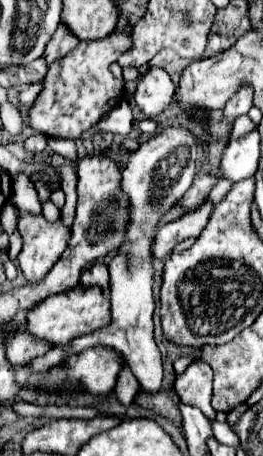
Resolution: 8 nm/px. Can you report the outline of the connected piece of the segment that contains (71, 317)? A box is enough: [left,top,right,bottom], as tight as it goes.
[28,285,108,345]

